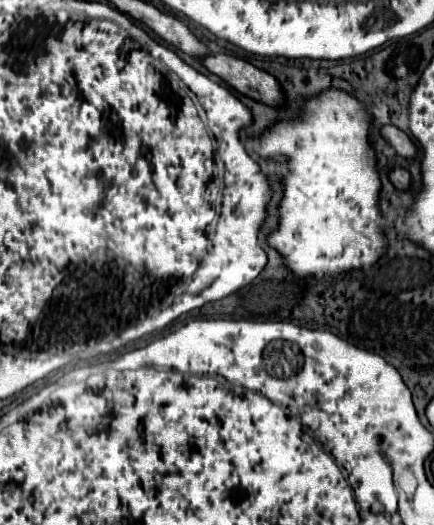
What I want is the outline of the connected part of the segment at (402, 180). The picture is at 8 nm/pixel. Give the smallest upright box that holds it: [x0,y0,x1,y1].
[390,168,412,190]

